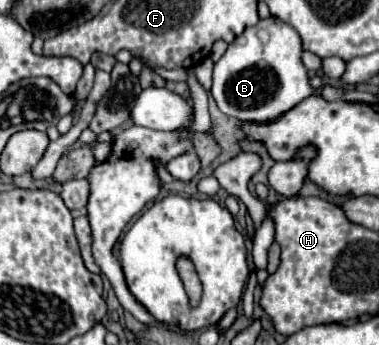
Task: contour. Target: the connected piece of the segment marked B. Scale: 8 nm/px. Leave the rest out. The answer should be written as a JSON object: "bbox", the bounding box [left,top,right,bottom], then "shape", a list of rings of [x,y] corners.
{"bbox":[211,17,313,123],"shape":[[[277,17],[261,19],[255,27],[249,27],[243,35],[239,35],[233,43],[229,43],[223,57],[215,63],[211,95],[217,101],[217,107],[229,117],[237,117],[241,121],[257,121],[257,123],[273,121],[283,113],[287,113],[289,109],[293,109],[313,93],[307,69],[303,69],[303,63],[299,61],[301,51],[303,47],[299,35],[295,33],[295,29],[291,29],[291,25],[283,25],[283,21],[279,21]]]}

